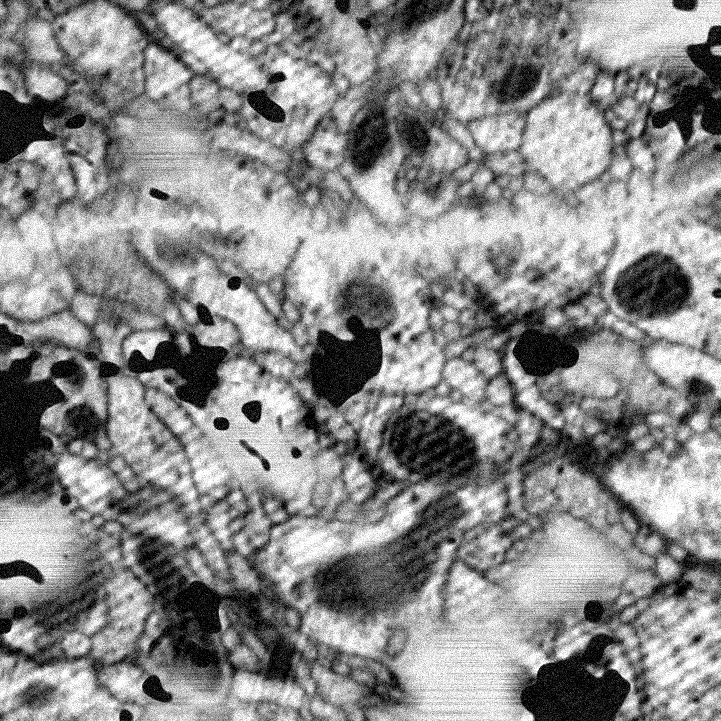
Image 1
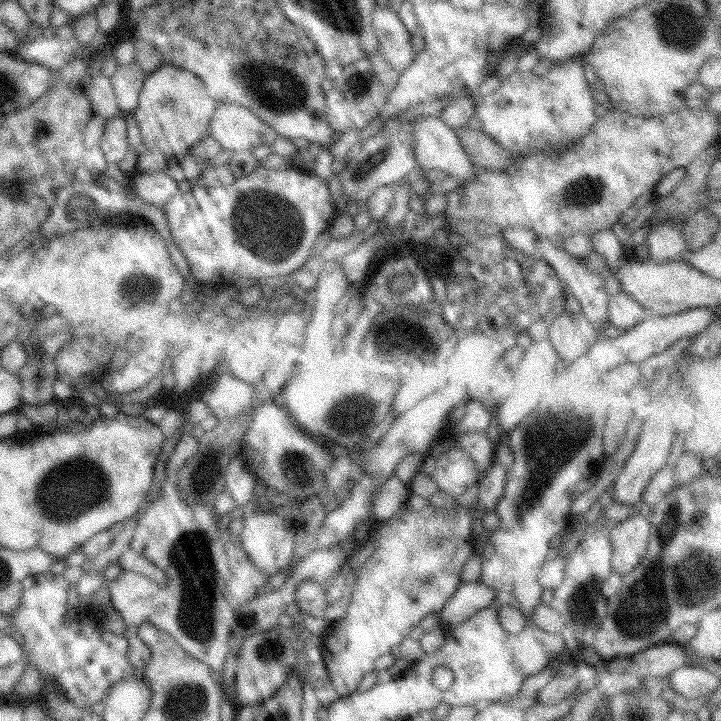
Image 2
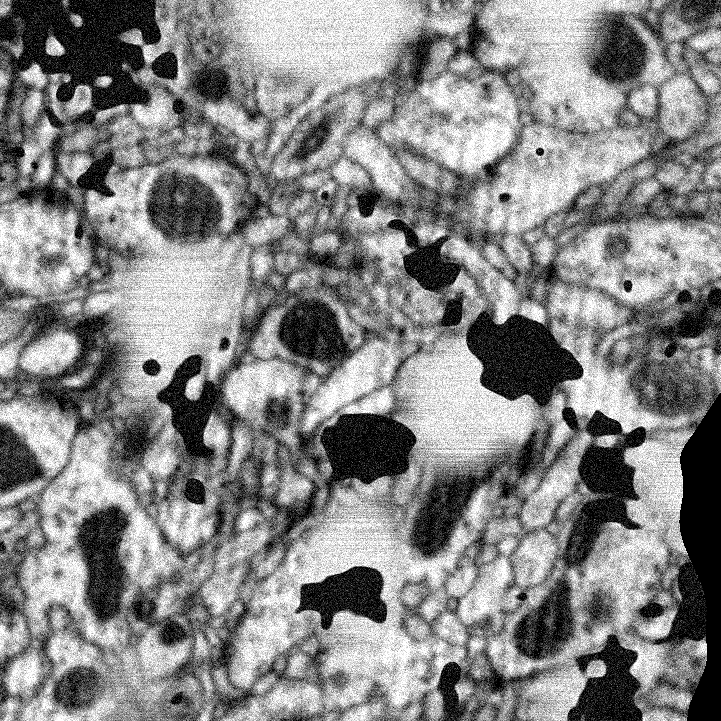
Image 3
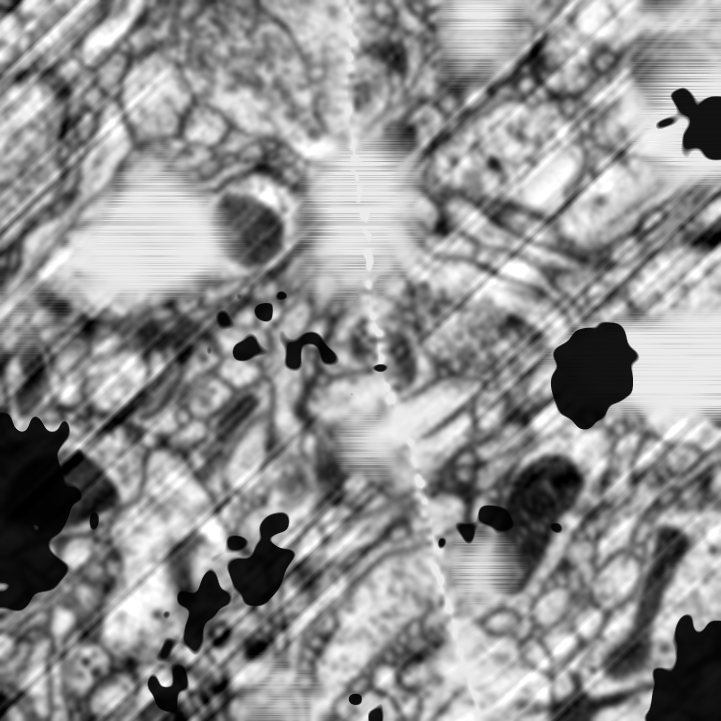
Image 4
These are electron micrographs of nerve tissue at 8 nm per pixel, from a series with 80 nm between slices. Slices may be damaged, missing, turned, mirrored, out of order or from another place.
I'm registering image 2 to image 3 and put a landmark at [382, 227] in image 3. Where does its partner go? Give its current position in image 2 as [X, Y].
[468, 227]

